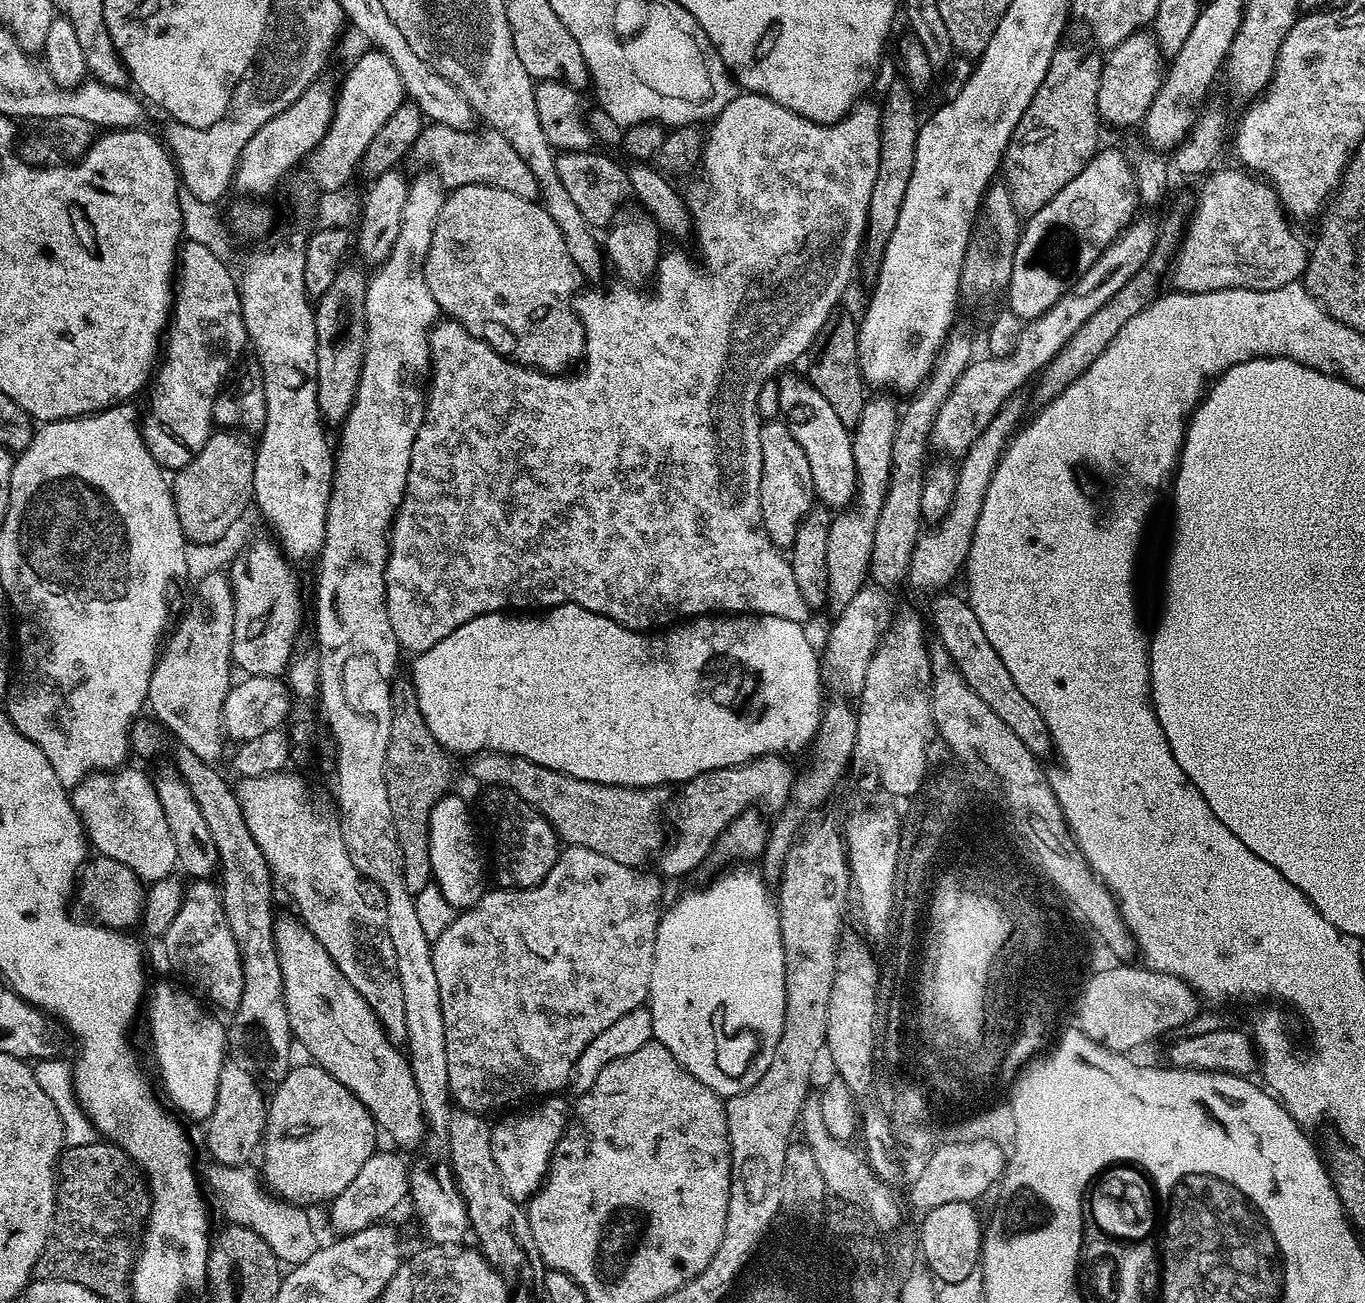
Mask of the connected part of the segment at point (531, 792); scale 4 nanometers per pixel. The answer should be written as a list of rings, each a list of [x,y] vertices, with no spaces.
[[[481,752],[471,757],[472,776],[480,786],[499,786],[509,788],[518,794],[530,806],[538,809],[548,817],[557,837],[565,845],[577,848],[590,848],[606,854],[606,858],[614,858],[614,862],[622,862],[633,866],[643,865],[643,860],[653,852],[659,853],[666,843],[666,800],[664,804],[663,787],[627,788],[626,786],[610,786],[598,782],[586,781],[562,774],[558,770],[550,770],[546,766],[538,766],[521,756],[507,756],[505,752]]]

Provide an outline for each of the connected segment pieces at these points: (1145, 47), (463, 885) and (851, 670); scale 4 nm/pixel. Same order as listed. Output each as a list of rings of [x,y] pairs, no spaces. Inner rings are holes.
[[[1141,30],[1111,49],[1104,60],[1104,72],[1098,88],[1098,110],[1105,125],[1132,128],[1143,121],[1166,77],[1166,57],[1151,31]]]
[[[446,794],[442,797],[430,814],[430,830],[428,831],[428,837],[430,838],[430,866],[432,867],[432,879],[442,890],[446,902],[450,902],[453,908],[457,910],[463,910],[478,903],[480,897],[486,891],[486,885],[484,885],[486,856],[484,860],[484,852],[480,849],[479,842],[476,841],[476,828],[472,825],[472,812],[468,809],[467,802],[460,796],[452,795]]]
[[[865,590],[854,594],[852,601],[837,615],[840,617],[837,618],[836,625],[828,632],[828,645],[822,648],[826,684],[831,691],[833,688],[837,692],[837,697],[856,698],[864,688],[864,675],[872,658],[868,648],[875,648],[872,645],[872,616],[876,616],[876,612],[884,612],[885,606],[889,603],[888,596],[879,596],[876,592]],[[864,624],[868,624],[868,628],[864,628]]]

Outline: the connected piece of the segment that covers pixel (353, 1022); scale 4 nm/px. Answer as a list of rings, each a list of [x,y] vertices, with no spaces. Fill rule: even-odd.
[[[299,919],[280,920],[274,924],[276,952],[281,966],[281,982],[284,985],[284,1002],[286,1014],[289,1015],[292,1034],[297,1045],[300,1044],[309,1052],[311,1059],[325,1068],[342,1086],[349,1088],[357,1098],[368,1107],[368,1113],[376,1121],[381,1133],[389,1132],[404,1148],[416,1148],[426,1136],[426,1121],[424,1118],[422,1098],[415,1084],[412,1065],[409,1057],[403,1051],[399,1052],[397,1045],[388,1037],[384,1027],[378,1022],[374,1010],[346,982],[346,974],[338,970],[338,966],[326,954],[322,942],[314,938],[312,931]]]

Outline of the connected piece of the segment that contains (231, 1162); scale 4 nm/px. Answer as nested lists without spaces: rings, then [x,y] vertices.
[[[227,1059],[220,1070],[216,1104],[205,1127],[206,1146],[216,1164],[221,1167],[247,1165],[250,1154],[261,1145],[268,1123],[267,1097],[249,1068],[242,1063]]]

